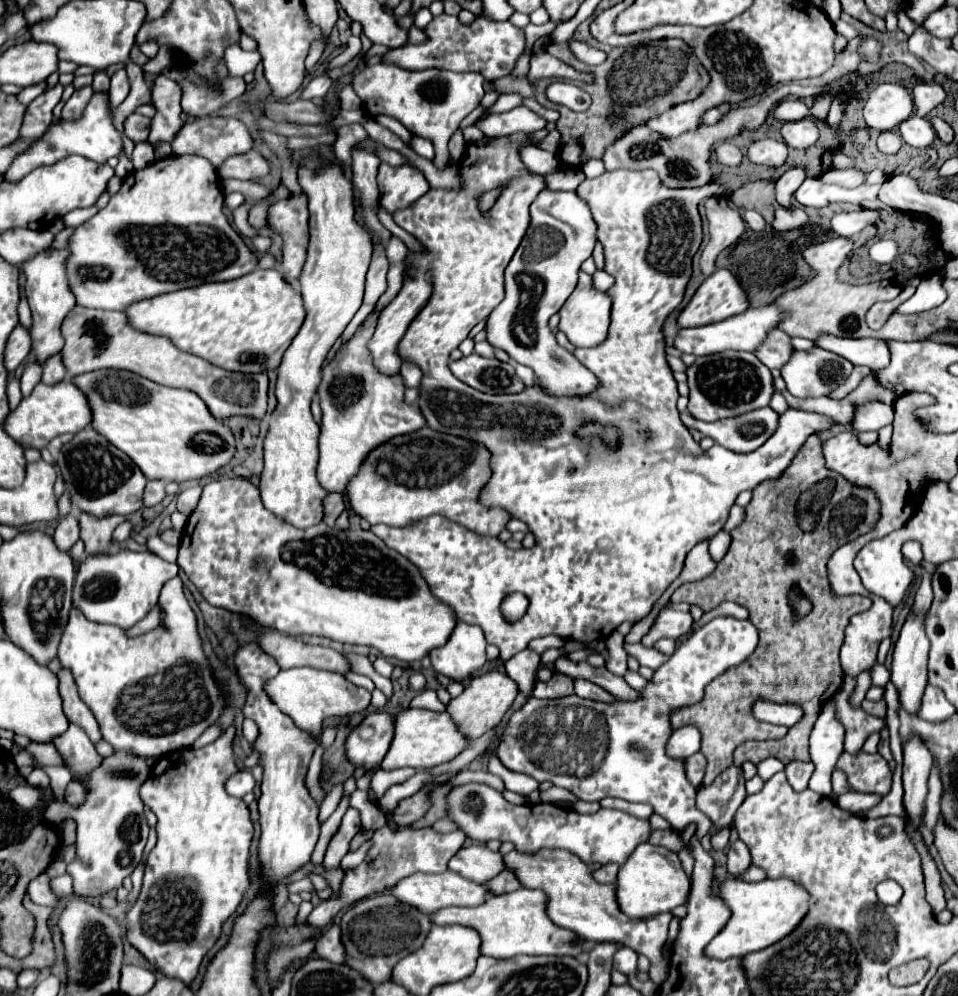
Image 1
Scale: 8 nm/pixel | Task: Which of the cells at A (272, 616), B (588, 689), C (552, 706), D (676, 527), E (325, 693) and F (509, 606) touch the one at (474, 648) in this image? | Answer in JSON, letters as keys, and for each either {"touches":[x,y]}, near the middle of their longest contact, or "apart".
{"A":{"touches":[446,640]},"B":"apart","C":"apart","D":{"touches":[475,624]},"E":"apart","F":"apart"}

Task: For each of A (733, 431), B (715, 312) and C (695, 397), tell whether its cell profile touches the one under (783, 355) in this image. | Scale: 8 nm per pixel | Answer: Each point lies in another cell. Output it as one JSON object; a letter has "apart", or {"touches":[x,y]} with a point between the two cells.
{"A":"apart","B":"apart","C":{"touches":[762,361]}}

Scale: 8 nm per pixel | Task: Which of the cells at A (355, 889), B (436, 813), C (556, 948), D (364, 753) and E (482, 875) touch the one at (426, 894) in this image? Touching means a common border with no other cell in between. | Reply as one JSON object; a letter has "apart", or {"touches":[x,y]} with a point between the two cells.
{"A":{"touches":[416,872]},"B":"apart","C":{"touches":[461,905]},"D":"apart","E":{"touches":[466,877]}}

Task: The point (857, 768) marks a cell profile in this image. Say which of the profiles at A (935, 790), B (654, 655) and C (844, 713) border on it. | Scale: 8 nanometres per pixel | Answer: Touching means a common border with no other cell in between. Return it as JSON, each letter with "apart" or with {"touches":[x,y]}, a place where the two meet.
{"A":"apart","B":"apart","C":{"touches":[852,753]}}

